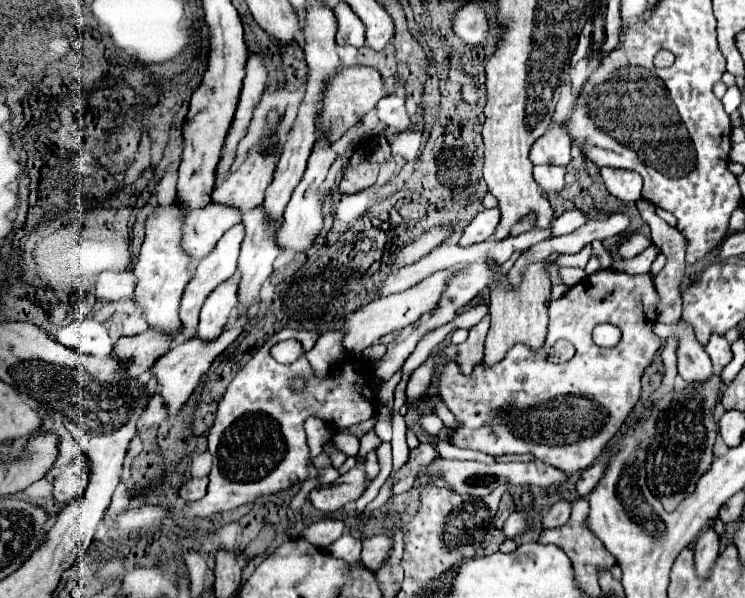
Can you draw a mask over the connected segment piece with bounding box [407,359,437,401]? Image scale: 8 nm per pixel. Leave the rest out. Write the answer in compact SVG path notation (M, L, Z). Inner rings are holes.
M427 359L419 369L413 371L413 375L411 375L409 383L407 383L407 399L409 401L419 399L427 391L435 365L437 365L437 359Z

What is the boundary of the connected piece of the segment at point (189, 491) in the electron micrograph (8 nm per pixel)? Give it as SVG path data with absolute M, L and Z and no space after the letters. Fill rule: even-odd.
M193 477L181 487L179 495L183 501L199 501L205 495L205 491L207 491L207 477Z

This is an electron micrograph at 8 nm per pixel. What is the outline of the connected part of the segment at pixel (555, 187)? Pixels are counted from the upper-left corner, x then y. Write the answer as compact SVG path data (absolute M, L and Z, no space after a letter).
M537 165L533 169L533 177L535 177L537 185L547 195L559 193L563 189L563 185L565 185L563 175L565 175L565 167L557 167L557 165Z

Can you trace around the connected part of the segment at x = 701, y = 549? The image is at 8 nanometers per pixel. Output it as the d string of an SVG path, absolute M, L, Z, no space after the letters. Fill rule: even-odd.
M709 527L695 541L695 565L697 565L697 575L699 577L709 575L711 565L713 565L717 555L719 555L719 535L713 527Z

